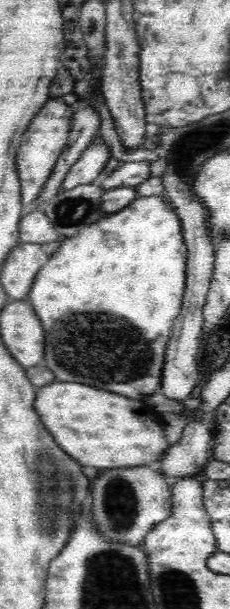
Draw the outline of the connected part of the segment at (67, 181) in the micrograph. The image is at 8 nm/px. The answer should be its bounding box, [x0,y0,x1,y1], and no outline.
[60,140,111,191]

